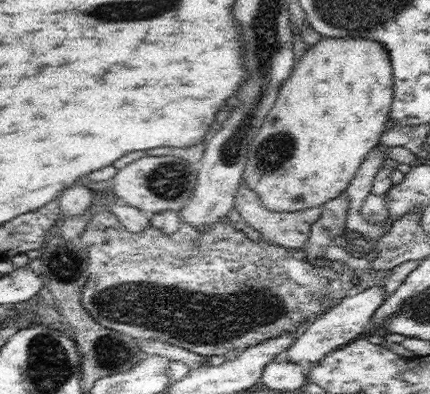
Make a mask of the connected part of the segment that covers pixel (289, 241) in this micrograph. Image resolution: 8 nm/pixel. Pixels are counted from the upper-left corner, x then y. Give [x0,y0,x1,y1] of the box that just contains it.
[234,182,318,249]

